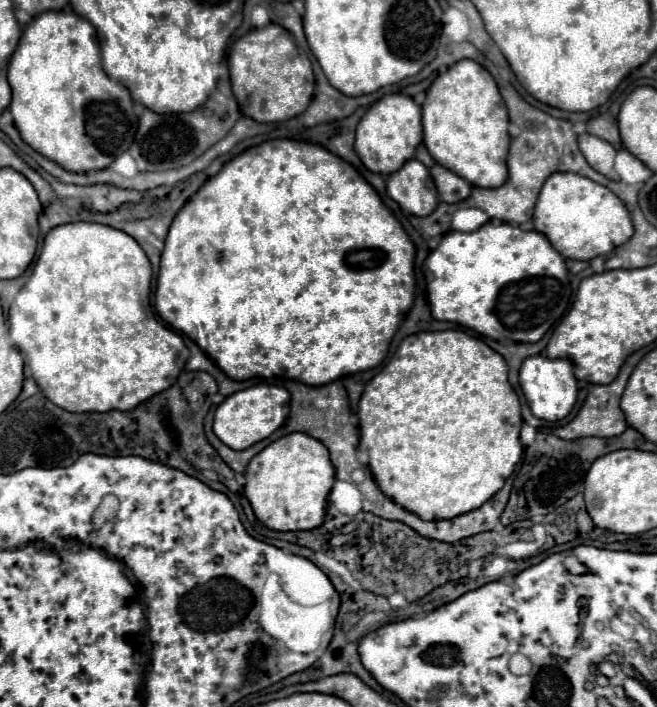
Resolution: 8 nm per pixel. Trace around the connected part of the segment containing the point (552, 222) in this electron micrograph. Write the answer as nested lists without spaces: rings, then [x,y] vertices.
[[[555,172],[547,178],[535,204],[533,226],[549,238],[559,254],[573,260],[607,256],[633,236],[633,224],[625,204],[609,188],[573,172]]]

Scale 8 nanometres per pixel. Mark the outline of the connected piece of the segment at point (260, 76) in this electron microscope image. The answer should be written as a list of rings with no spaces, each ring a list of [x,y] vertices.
[[[279,24],[255,28],[235,40],[229,50],[231,90],[241,112],[257,122],[283,122],[299,116],[313,96],[313,68],[305,50],[295,42],[293,34]]]

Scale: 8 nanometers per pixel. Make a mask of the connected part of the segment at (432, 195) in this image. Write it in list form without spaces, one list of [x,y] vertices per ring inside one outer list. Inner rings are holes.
[[[407,160],[387,180],[387,194],[409,214],[427,216],[439,198],[429,170],[419,160]]]

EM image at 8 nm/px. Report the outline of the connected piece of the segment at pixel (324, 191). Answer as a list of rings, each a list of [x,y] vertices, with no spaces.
[[[267,140],[227,162],[221,172],[209,178],[177,212],[161,254],[155,308],[167,324],[195,340],[199,348],[205,350],[209,358],[215,360],[215,364],[233,380],[249,380],[255,376],[287,376],[307,386],[323,386],[337,378],[371,370],[383,362],[399,322],[407,316],[415,300],[414,260],[415,246],[407,232],[381,202],[375,188],[349,162],[317,144],[297,140]]]

